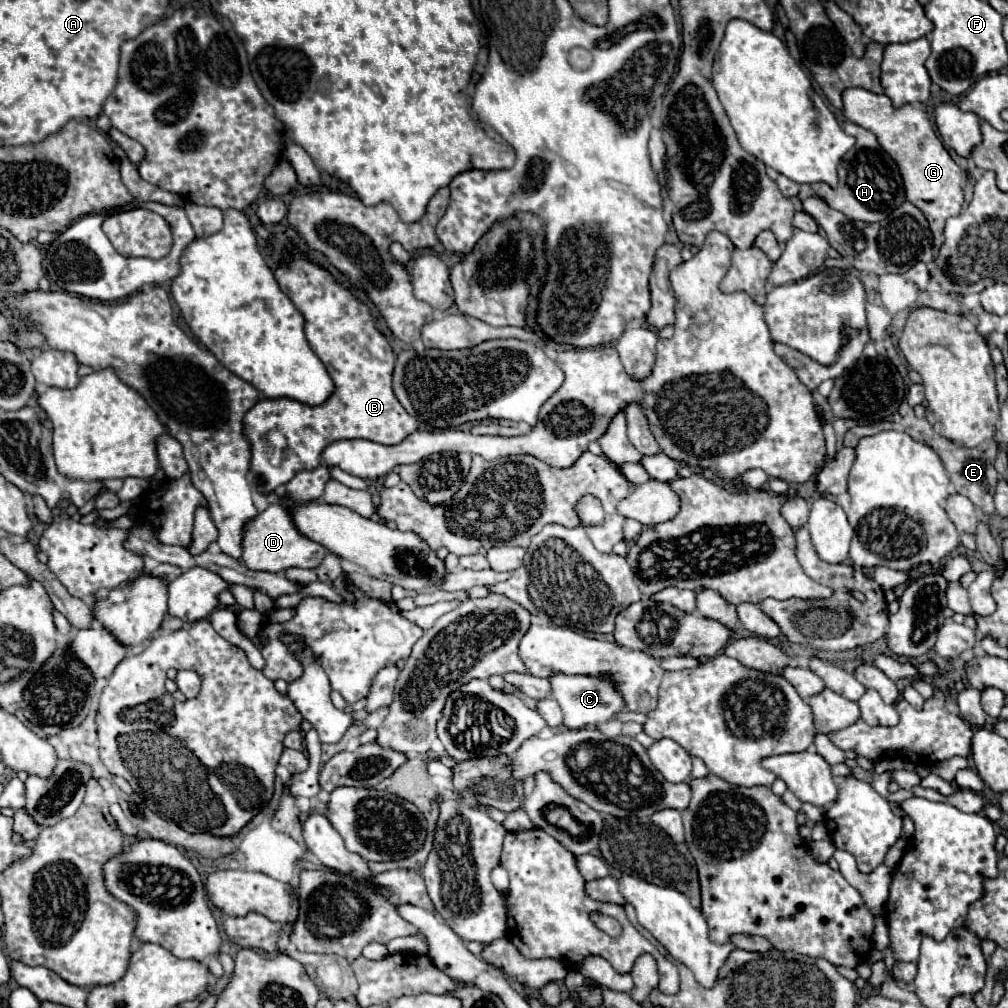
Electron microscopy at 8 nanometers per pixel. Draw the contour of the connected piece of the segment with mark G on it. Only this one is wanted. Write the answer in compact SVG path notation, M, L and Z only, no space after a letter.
M852 87L842 93L842 113L848 121L872 131L878 137L882 149L896 161L902 175L906 199L916 205L928 219L930 231L934 235L934 249L938 251L944 243L942 231L946 219L958 215L964 203L964 171L954 163L942 141L936 137L926 113L912 105L896 109L886 95L876 95L860 87Z

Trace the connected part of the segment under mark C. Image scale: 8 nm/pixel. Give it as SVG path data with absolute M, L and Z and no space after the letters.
M552 675L552 697L560 703L564 713L564 725L570 729L582 729L588 725L606 723L614 713L624 711L620 693L606 679L588 679L582 675Z

